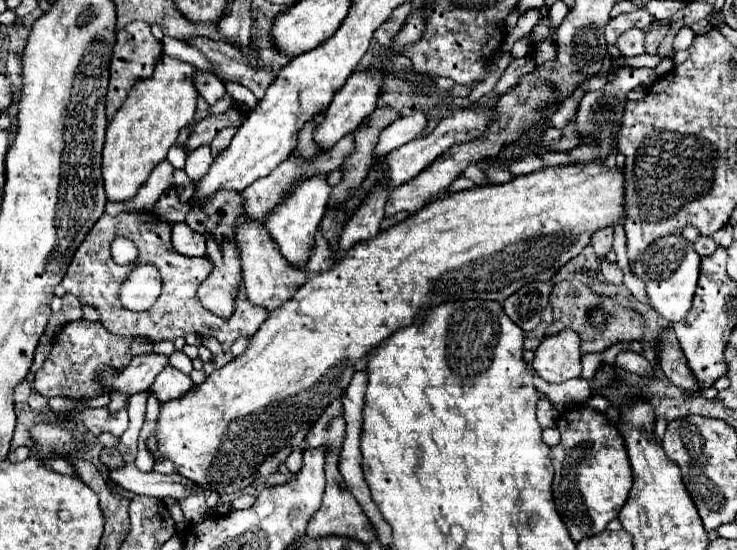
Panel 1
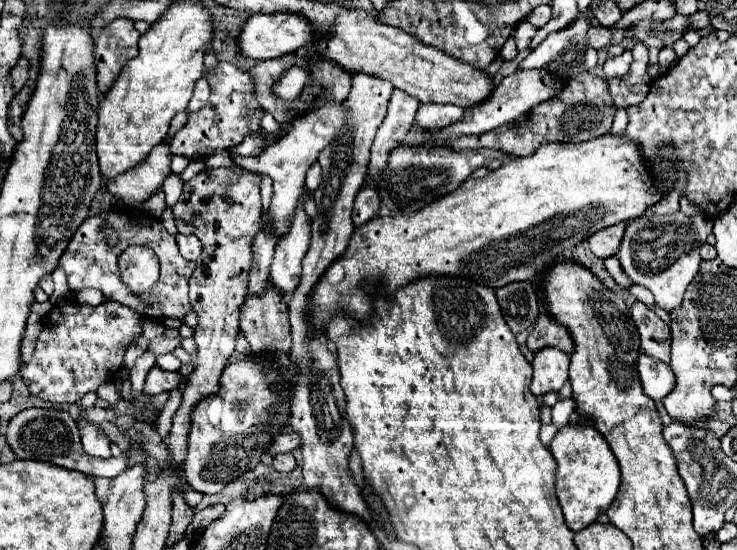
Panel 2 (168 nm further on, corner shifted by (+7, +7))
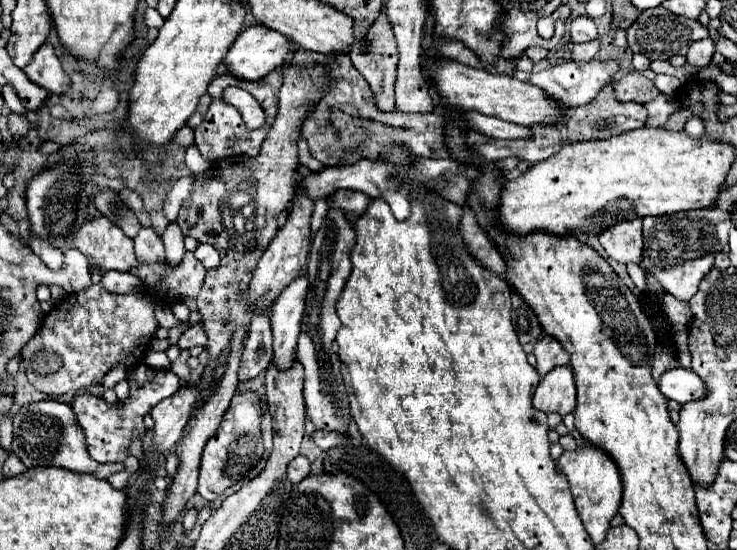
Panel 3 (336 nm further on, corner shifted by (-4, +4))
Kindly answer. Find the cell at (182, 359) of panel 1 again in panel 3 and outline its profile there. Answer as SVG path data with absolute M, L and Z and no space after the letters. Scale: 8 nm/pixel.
M149 350L143 358L143 362L151 368L157 368L157 370L167 370L171 366L169 358L165 356L165 352L157 352L157 350Z

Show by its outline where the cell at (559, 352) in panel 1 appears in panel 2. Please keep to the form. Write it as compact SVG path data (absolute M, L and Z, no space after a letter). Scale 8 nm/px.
M558 347L540 349L532 361L534 377L530 391L534 395L544 395L548 391L562 389L564 381L568 379L568 365L570 365L570 355L560 351Z

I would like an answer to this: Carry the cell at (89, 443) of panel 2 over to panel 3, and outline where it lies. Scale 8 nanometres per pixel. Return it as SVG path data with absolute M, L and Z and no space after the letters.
M145 364L135 366L135 370L129 370L129 396L119 404L107 404L105 398L95 396L91 392L81 392L75 396L71 408L77 416L79 426L85 432L85 444L87 452L95 462L107 464L107 462L125 462L129 456L129 446L135 438L143 438L143 418L151 412L151 406L157 402L169 398L175 394L175 390L181 388L179 376L171 370L155 370Z

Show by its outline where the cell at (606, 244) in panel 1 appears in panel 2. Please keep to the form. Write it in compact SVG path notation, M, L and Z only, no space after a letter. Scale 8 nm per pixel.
M616 223L612 227L606 227L606 229L598 231L598 233L594 233L592 237L588 237L590 251L600 259L616 255L618 245L620 245L622 235L624 235L624 229L626 229L626 223Z

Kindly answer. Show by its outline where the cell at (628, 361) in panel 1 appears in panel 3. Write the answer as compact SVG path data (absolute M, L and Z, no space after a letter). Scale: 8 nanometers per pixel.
M673 368L667 370L659 380L659 390L665 398L677 400L679 404L687 404L693 400L703 400L707 388L703 386L701 378L693 370Z

